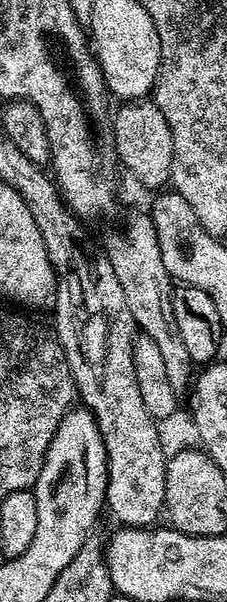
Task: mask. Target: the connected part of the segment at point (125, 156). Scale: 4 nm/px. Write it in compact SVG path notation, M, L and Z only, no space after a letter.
M129 100L111 114L113 143L117 149L117 161L141 186L152 192L170 185L173 177L175 140L171 140L171 128L167 116L159 112L152 100Z

